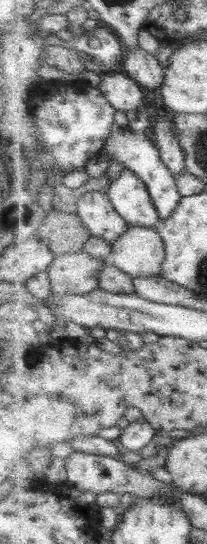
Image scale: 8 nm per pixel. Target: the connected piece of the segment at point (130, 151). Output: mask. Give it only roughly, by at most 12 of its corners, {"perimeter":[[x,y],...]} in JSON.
{"perimeter":[[116,127],[105,152],[148,185],[162,221],[183,196],[155,141]]}

